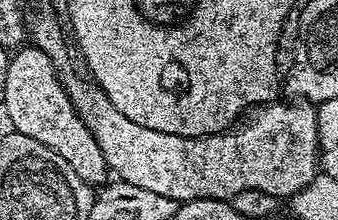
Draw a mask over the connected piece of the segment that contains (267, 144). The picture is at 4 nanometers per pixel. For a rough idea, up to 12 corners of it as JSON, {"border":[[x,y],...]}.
{"border":[[59,17],[31,19],[119,181],[170,196],[288,200],[318,177],[315,105],[273,100],[235,128],[142,128],[80,78]]}

